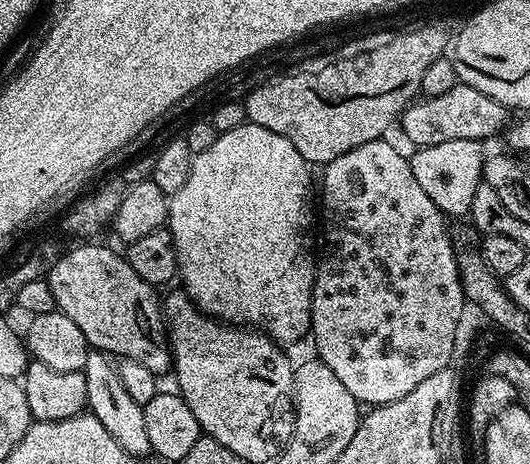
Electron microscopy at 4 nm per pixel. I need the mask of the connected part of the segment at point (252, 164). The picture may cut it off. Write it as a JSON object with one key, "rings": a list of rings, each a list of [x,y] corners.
{"rings":[[[244,122],[237,126],[237,130],[221,132],[209,146],[209,150],[201,150],[194,153],[191,158],[189,178],[181,190],[170,193],[167,205],[166,227],[173,234],[173,242],[179,259],[178,275],[183,276],[182,287],[185,289],[192,302],[200,308],[206,316],[213,316],[228,324],[236,326],[250,326],[255,330],[262,330],[280,346],[295,344],[302,336],[306,337],[311,330],[311,291],[315,281],[315,266],[317,256],[311,253],[311,227],[316,227],[317,212],[311,209],[311,172],[308,162],[301,158],[297,146],[289,142],[281,134],[273,134],[273,130],[265,130],[265,126],[257,126],[250,122]]]}

